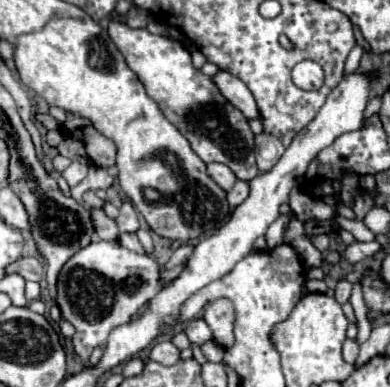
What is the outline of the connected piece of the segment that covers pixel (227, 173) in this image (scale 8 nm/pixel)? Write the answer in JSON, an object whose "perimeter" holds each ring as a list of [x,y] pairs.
{"perimeter":[[[208,163],[208,175],[212,177],[212,181],[216,181],[216,185],[220,185],[224,191],[232,189],[232,185],[236,183],[236,175],[222,163]]]}

